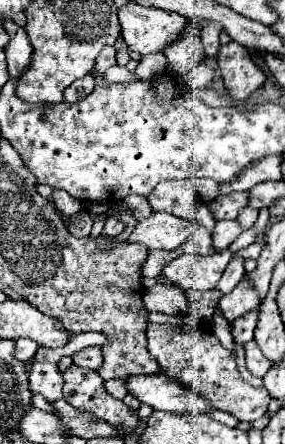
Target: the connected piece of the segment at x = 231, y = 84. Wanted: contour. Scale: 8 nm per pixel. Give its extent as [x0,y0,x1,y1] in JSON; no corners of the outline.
[217,41,267,101]

